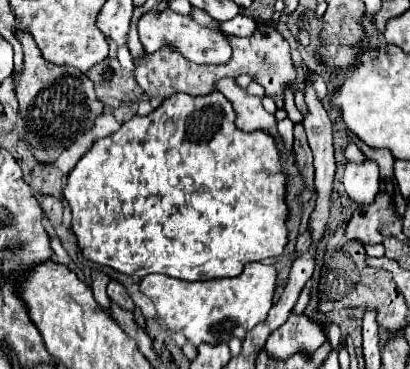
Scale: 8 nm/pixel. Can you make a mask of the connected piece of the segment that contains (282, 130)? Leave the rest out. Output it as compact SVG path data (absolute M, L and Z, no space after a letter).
M291 119L279 121L277 127L279 127L279 135L281 135L281 139L283 139L285 149L291 149L291 147L293 147L293 123L291 123Z

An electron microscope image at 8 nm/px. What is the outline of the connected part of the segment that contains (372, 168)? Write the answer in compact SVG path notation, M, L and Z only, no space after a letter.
M365 159L363 163L347 161L341 181L355 203L367 205L379 191L379 167L373 159Z

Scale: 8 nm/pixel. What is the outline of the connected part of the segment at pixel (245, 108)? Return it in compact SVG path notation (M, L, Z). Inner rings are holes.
M225 77L223 81L217 81L217 91L223 93L231 103L237 113L237 127L243 131L257 131L257 129L271 129L277 121L271 113L267 113L261 105L259 97L249 95L243 87L237 85L235 79Z

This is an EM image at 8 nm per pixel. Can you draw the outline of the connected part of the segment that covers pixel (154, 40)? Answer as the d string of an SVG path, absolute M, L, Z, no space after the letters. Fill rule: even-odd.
M171 9L145 13L139 19L139 39L141 39L147 53L153 53L153 51L161 49L163 45L169 45L193 63L227 63L231 59L231 45L229 45L227 37L221 31L201 27L191 17L179 15Z

